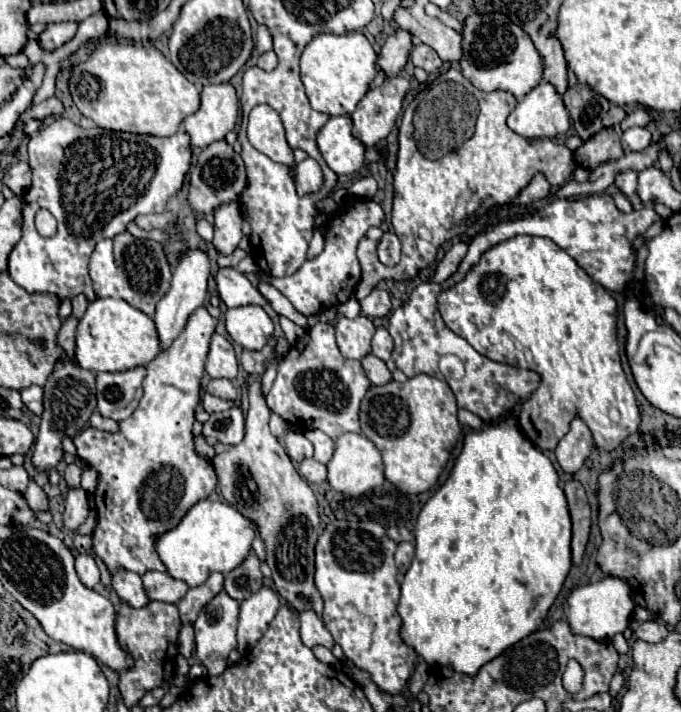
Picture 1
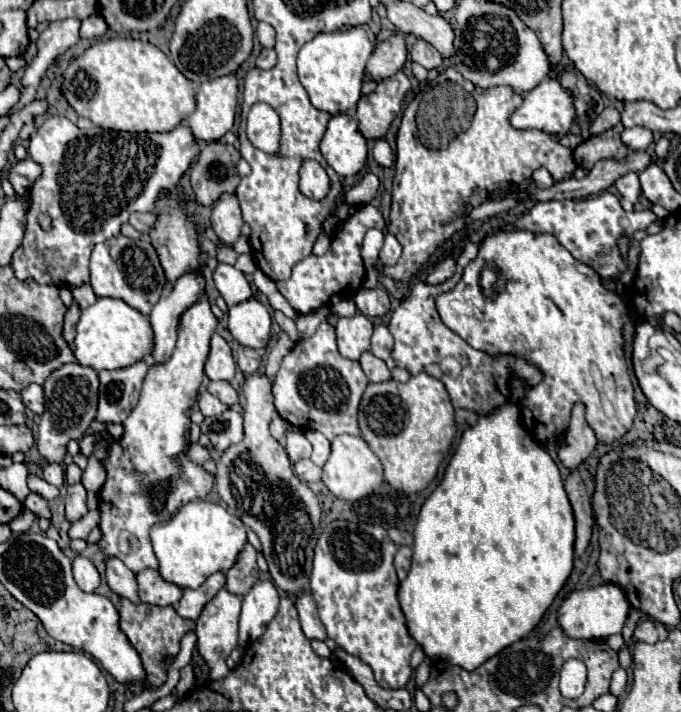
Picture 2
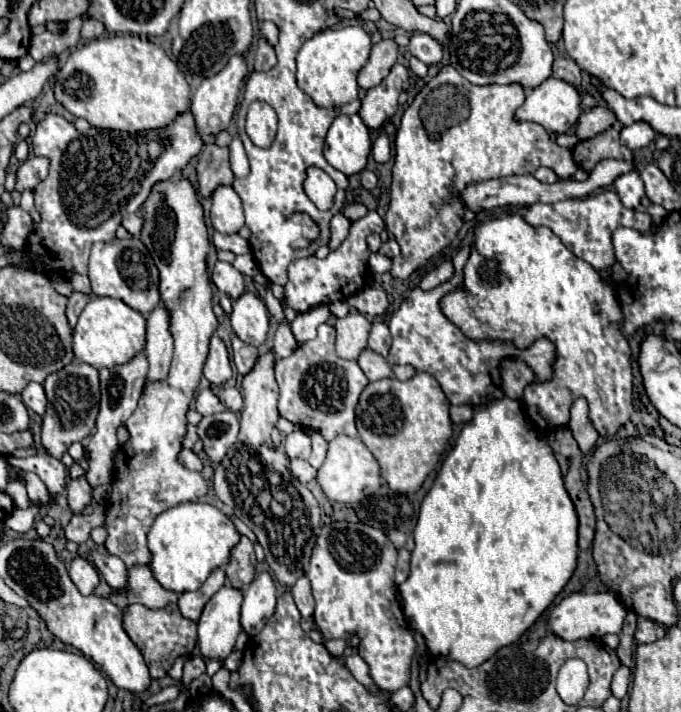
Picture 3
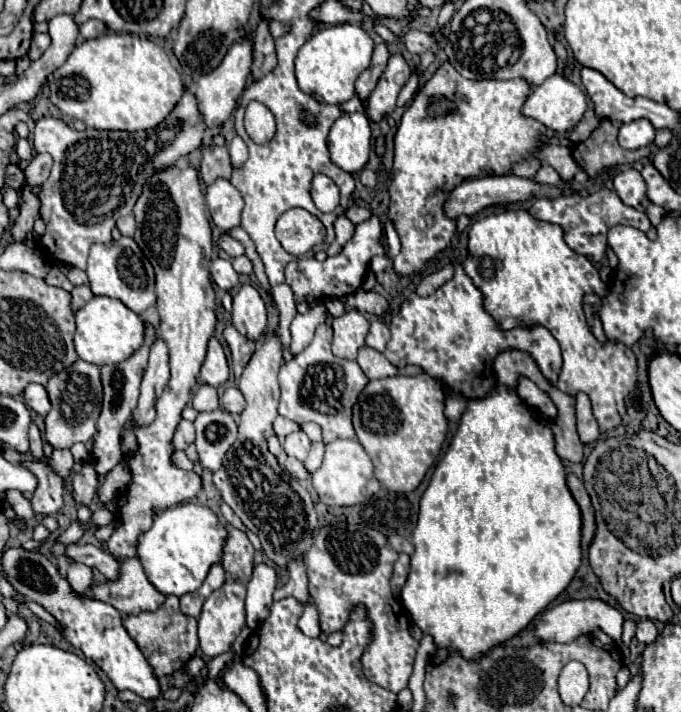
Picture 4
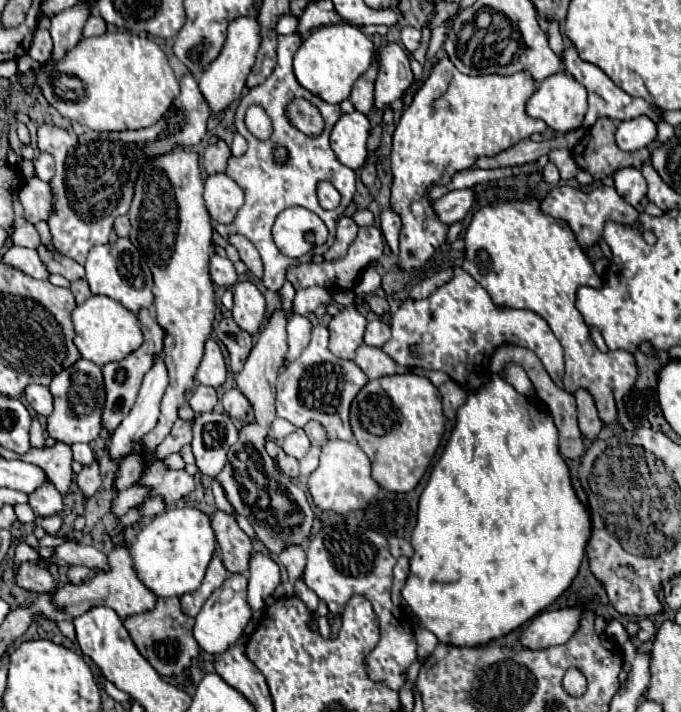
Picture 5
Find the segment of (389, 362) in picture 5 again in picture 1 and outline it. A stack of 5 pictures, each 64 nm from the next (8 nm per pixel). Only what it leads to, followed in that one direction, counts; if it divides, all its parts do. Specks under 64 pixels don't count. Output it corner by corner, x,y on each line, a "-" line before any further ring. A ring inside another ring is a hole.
368,354
368,356
364,356
360,362
362,362
362,368
364,368
364,372
366,372
366,376
368,376
368,380
370,380
372,384
378,386
378,384
388,384
388,382
392,380
390,370
386,368
386,364
384,364
380,358

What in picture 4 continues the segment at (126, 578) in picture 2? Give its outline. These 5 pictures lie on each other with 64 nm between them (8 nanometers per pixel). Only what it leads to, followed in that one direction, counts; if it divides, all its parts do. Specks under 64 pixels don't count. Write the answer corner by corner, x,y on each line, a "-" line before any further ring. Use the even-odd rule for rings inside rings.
70,544
66,546
66,554
74,560
74,562
82,562
90,568
100,570
108,580
116,580
116,576
120,576
120,560
116,560
112,554
92,546
92,544

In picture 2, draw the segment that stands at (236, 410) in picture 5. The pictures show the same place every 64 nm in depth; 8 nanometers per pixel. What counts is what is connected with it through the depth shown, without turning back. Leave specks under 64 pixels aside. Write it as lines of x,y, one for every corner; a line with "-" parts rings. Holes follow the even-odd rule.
220,380
220,382
210,382
208,392
212,392
216,398
220,398
228,406
238,406
238,392
230,386
230,382

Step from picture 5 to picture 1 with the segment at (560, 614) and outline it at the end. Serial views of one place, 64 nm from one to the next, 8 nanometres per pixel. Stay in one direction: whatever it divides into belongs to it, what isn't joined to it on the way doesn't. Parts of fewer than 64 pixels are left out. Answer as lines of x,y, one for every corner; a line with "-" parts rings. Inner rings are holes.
604,576
596,584
576,588
564,604
564,616
570,622
572,632
596,640
612,640
614,634
624,632
632,624
632,614
634,614
632,590
628,588
626,580
620,580
616,576

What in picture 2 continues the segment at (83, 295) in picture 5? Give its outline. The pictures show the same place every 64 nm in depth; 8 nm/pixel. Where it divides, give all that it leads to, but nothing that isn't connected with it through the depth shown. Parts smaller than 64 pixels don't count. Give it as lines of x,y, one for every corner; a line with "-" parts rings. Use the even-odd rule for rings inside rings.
72,304
70,310
68,310
66,316
64,316
64,330
62,330
62,336
64,336
64,340
66,340
70,346
74,344
74,334
76,334
78,318
80,318
80,308
78,308
76,304

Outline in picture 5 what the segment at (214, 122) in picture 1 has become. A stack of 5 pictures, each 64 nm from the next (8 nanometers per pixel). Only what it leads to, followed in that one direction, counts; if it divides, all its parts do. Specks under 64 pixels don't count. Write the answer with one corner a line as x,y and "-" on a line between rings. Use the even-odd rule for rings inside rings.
254,12
244,16
244,18
236,18
234,22
230,22
224,50
220,52
220,56
210,64
210,68
198,80
200,94
208,102
212,118
222,116
226,112
226,108
236,98
240,98
240,94
242,94
242,90
246,86
246,78
250,74
250,68
254,66
254,54
256,54
258,46
260,46
260,34
258,34
258,22
256,22
256,14

